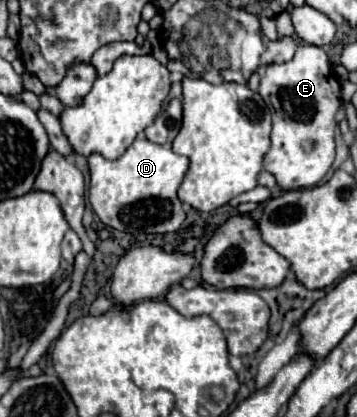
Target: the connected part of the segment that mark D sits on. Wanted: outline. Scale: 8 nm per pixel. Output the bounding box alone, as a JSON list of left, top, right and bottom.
[89,137,189,233]

